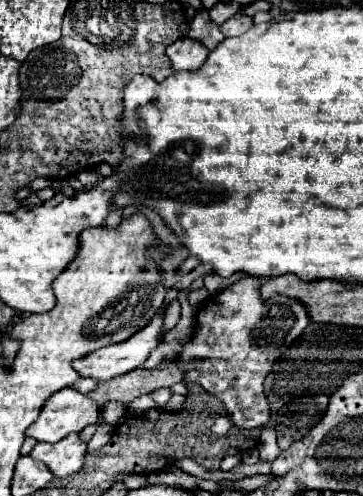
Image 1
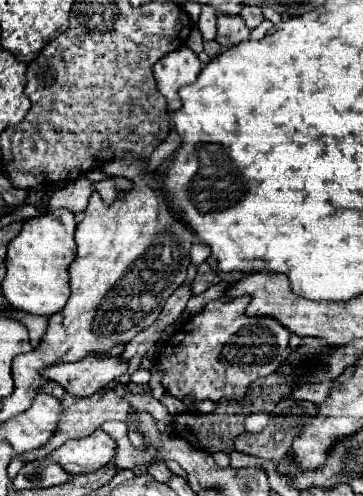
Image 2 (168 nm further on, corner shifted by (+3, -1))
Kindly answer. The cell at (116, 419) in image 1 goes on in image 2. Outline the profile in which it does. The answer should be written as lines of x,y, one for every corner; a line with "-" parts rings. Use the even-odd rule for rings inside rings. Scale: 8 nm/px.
97,429
87,437
69,439
61,447
53,449
47,457
59,463
69,475
89,473
107,465
115,455
115,441
103,431

